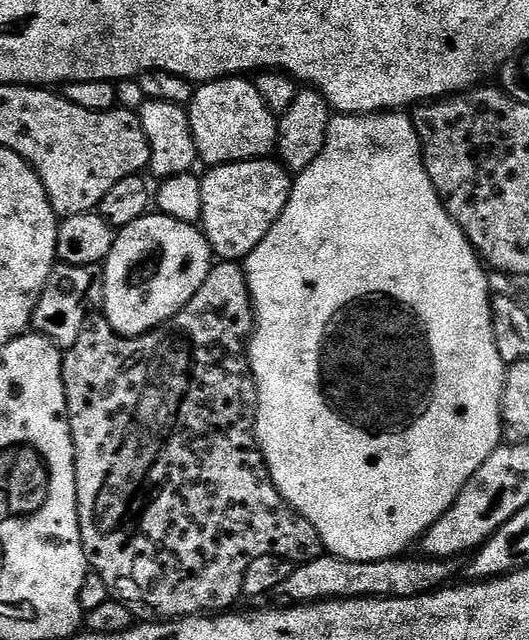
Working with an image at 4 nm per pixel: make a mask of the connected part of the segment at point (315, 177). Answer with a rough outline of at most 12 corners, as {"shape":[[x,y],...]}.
{"shape":[[403,111],[245,259],[255,440],[353,563],[504,440],[484,262]]}

